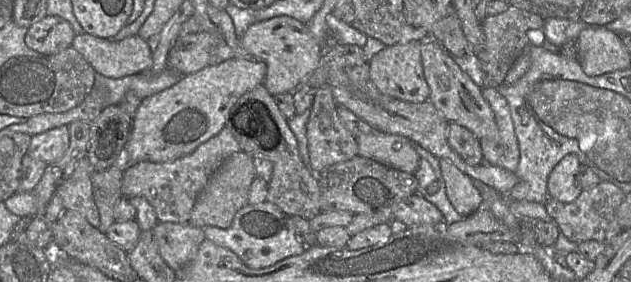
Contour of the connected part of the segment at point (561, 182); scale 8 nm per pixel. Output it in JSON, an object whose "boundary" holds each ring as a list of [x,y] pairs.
{"boundary":[[[568,154],[563,157],[548,177],[549,198],[562,203],[571,203],[577,199],[583,190],[579,180],[580,167],[577,155]]]}

